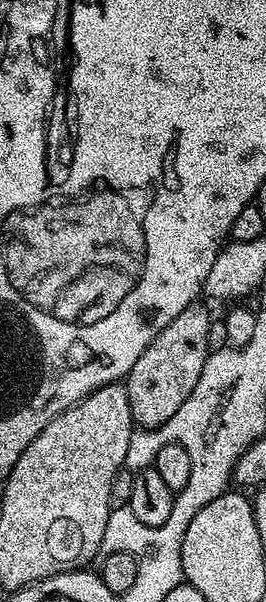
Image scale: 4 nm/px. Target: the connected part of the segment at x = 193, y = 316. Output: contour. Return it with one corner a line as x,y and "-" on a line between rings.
197,301
184,308
184,312
180,312
180,316
176,316
176,320
172,320
172,324
168,324
168,328
160,331
156,340
144,348
140,360
132,364
124,385
135,427
155,430
160,424
172,420
180,404
192,396
192,388
196,388
196,380
200,380
200,372
204,372
206,358
211,354
208,328
212,315
209,308
202,305
201,301

